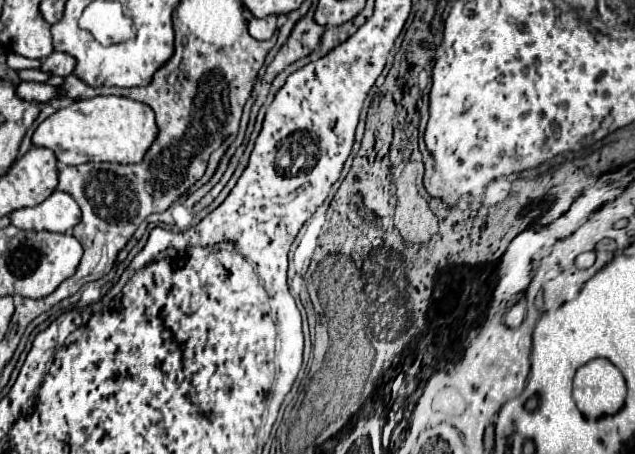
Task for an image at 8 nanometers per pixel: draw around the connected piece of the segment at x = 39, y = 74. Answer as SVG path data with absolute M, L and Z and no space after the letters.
M26 69L26 71L20 71L20 77L22 81L48 81L50 73L44 73L40 69Z

